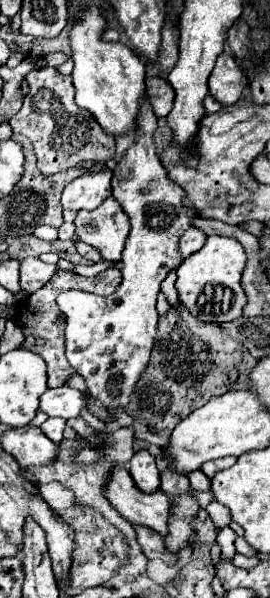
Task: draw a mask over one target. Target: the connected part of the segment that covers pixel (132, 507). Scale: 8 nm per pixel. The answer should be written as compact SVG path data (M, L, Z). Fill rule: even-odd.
M120 464L110 470L110 478L106 482L106 500L128 522L148 526L160 536L168 532L166 524L170 500L160 490L156 494L142 494L134 486L128 470L124 470Z

